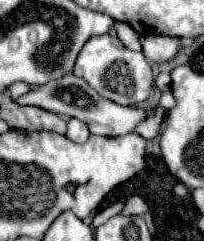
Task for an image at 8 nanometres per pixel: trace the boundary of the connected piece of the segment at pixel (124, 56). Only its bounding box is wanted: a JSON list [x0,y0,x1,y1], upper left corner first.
[74,33,154,107]

